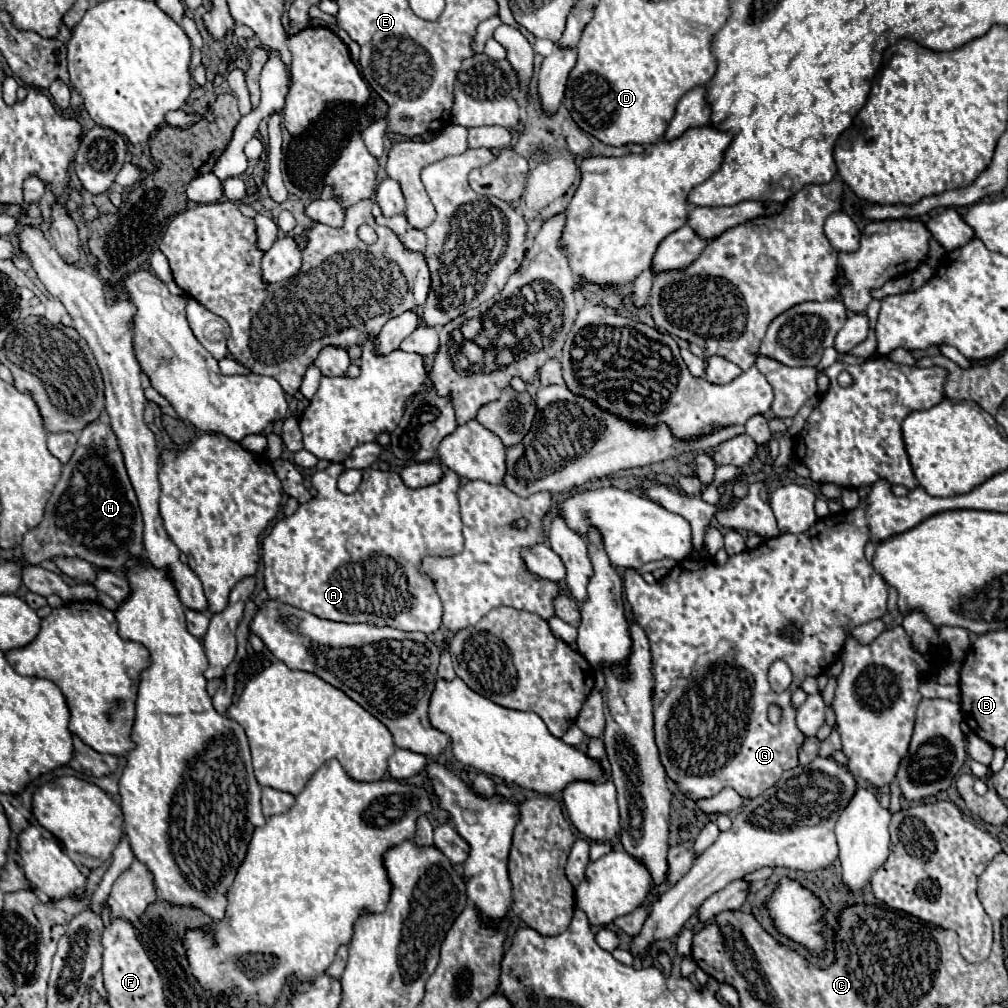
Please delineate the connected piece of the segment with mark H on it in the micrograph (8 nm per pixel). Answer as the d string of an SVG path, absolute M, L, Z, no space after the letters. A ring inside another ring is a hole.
M95 421L79 433L77 449L69 463L63 465L63 473L47 501L45 519L25 535L23 553L29 557L27 563L63 555L81 557L97 567L121 573L129 555L143 553L141 511L119 453L117 437L109 425ZM35 549L41 549L39 557L35 557Z

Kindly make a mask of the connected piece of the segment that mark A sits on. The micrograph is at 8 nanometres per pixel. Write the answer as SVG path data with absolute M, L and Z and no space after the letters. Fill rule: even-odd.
M369 467L363 471L359 489L345 495L337 489L337 471L317 471L313 475L317 495L309 503L299 505L291 517L281 519L263 541L263 577L269 597L329 621L387 625L401 631L435 635L441 627L443 605L433 579L421 573L421 561L429 555L451 557L463 549L457 503L459 485L461 481L451 469L445 469L441 481L433 485L409 489L399 473Z

